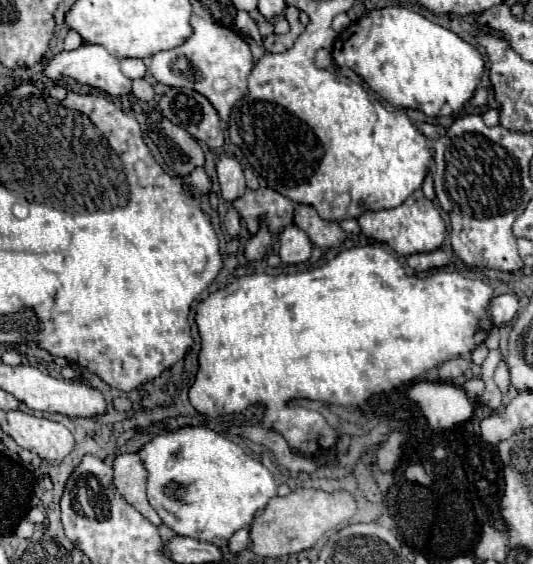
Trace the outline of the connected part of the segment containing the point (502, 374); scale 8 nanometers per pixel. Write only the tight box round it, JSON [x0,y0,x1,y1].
[493,360,509,392]

